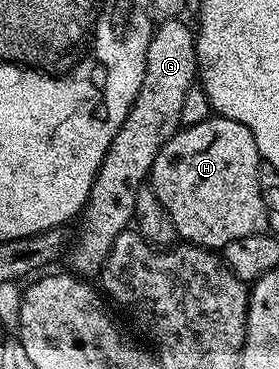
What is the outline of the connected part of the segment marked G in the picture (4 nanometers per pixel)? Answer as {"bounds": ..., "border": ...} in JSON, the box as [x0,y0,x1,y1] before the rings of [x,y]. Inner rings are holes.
{"bounds":[65,18,197,278],"border":[[[183,18],[159,20],[151,33],[141,90],[137,90],[137,98],[101,162],[78,221],[79,233],[73,236],[65,252],[65,261],[71,267],[68,269],[80,277],[91,278],[94,272],[95,275],[102,273],[105,258],[109,250],[113,250],[113,242],[117,242],[117,234],[128,231],[132,223],[138,190],[144,187],[161,146],[181,127],[179,119],[185,93],[197,80],[195,32],[185,21]]]}

